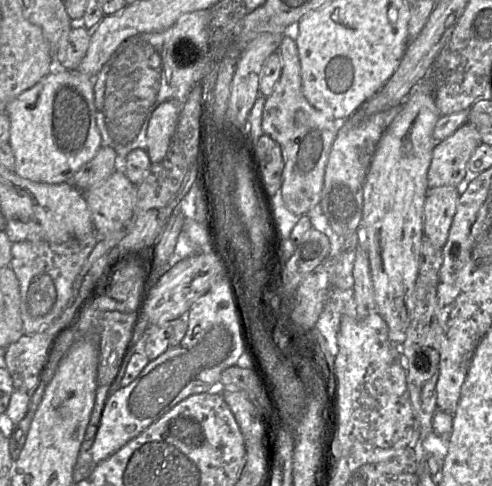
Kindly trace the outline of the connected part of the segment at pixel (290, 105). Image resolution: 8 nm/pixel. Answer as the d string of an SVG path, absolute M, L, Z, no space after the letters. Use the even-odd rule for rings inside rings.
M297 24L287 29L277 50L282 60L282 69L273 92L266 97L262 129L264 134L281 146L284 167L280 192L284 204L290 212L302 216L320 201L329 152L343 121L326 116L304 96L296 36ZM297 111L303 111L306 115L306 123L302 126L295 125L294 117Z

